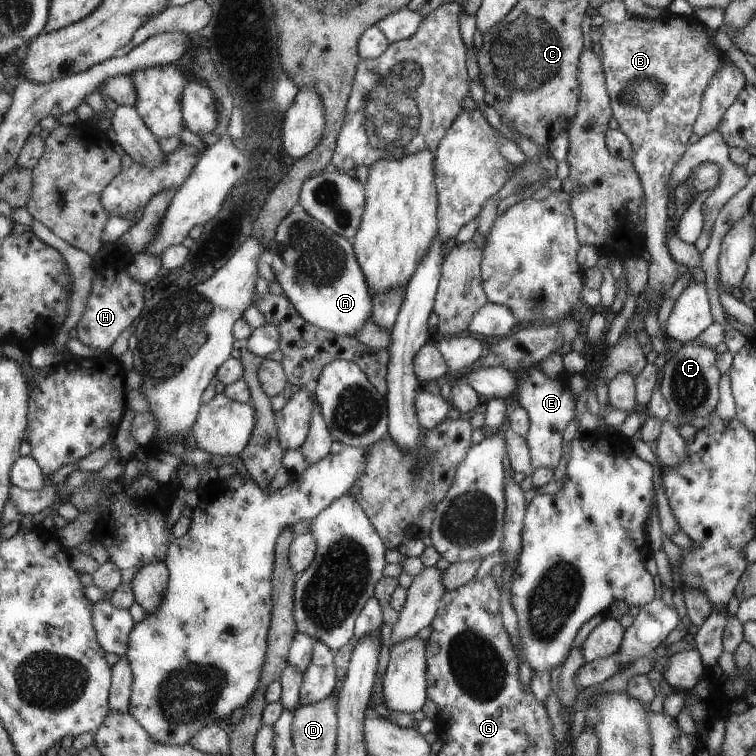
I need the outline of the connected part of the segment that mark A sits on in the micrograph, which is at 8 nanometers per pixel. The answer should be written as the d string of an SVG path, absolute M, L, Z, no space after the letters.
M306 211L290 212L276 226L273 240L267 246L267 258L274 274L274 279L282 288L293 308L309 324L317 328L334 332L338 335L349 336L359 332L367 317L371 318L373 306L371 290L364 278L364 274L356 261L355 251L350 239L329 230L322 222L314 219Z

